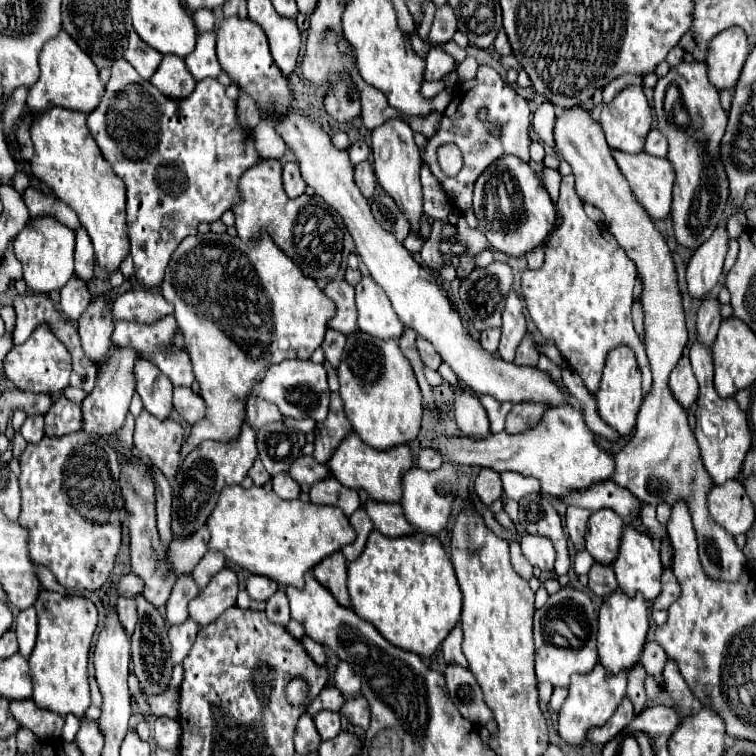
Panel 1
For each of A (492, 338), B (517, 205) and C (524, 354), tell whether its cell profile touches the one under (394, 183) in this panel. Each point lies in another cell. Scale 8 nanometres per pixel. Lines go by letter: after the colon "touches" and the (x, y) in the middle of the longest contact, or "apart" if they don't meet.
A: apart
B: apart
C: apart

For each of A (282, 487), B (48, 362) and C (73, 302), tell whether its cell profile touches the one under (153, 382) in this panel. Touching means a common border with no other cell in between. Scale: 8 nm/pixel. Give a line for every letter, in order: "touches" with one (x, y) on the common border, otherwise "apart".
A: apart
B: apart
C: apart

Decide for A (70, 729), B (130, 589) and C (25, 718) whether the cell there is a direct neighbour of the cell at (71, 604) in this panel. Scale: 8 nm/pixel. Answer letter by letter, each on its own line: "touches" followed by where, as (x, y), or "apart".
A: touches (74, 716)
B: apart
C: touches (46, 708)

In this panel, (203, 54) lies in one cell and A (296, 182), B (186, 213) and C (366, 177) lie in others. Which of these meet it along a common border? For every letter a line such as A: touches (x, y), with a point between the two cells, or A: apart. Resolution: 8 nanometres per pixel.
A: apart
B: touches (207, 78)
C: apart

